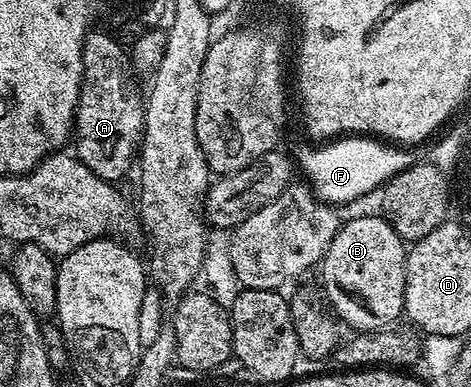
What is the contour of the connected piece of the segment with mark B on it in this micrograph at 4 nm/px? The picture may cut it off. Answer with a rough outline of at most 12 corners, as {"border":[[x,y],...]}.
{"border":[[379,214],[344,221],[319,273],[364,332],[405,307],[404,240]]}

